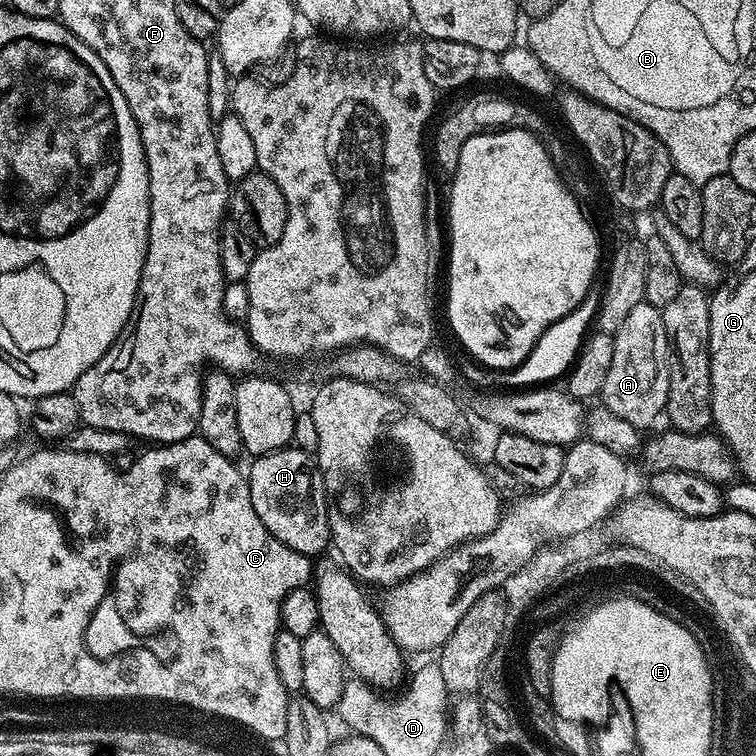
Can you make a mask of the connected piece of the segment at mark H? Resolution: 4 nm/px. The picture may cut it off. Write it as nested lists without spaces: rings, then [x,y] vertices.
[[[289,446],[255,457],[251,463],[252,469],[246,472],[250,498],[266,530],[278,542],[290,546],[290,550],[298,550],[309,558],[319,557],[323,553],[320,551],[329,547],[331,526],[328,524],[330,504],[315,459],[301,448]]]

